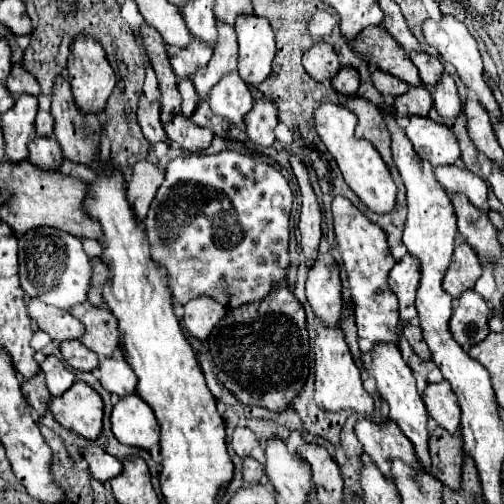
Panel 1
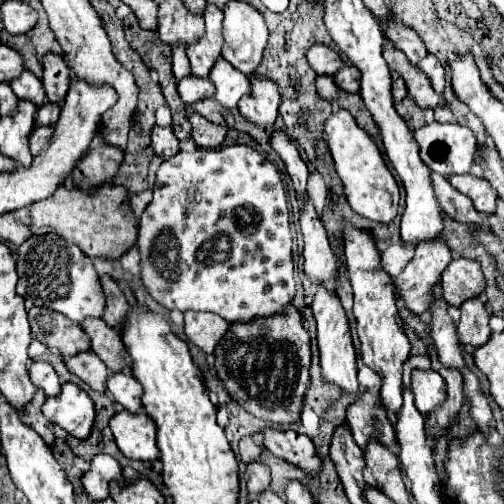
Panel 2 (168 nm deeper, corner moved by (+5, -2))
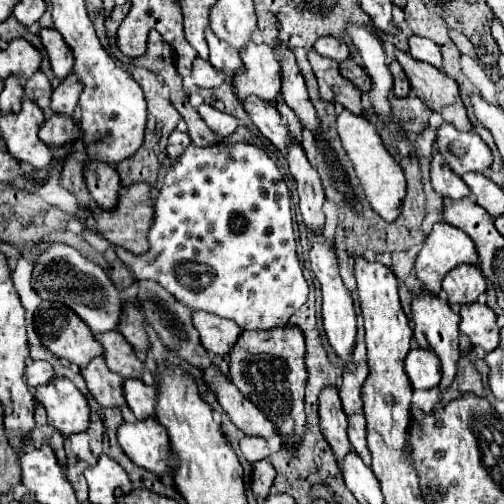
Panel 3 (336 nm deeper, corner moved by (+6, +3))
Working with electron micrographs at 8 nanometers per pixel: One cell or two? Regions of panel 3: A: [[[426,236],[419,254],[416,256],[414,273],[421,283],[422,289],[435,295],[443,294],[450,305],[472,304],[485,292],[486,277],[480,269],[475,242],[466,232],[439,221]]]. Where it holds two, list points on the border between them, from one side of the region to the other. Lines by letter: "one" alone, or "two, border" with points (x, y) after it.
A: two, border (479, 267), (471, 263), (462, 263), (454, 267), (442, 279), (441, 290), (443, 293)

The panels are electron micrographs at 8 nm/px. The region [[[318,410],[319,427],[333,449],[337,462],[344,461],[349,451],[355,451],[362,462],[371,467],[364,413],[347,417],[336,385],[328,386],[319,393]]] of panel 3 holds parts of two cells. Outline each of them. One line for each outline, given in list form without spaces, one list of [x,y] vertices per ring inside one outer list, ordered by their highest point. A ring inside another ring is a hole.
[[[328,386],[318,397],[319,427],[333,449],[338,463],[344,461],[352,447],[348,438],[348,417],[345,414],[338,387]]]
[[[364,413],[348,417],[348,438],[352,451],[357,452],[362,462],[371,467],[370,451],[367,449],[366,418]]]

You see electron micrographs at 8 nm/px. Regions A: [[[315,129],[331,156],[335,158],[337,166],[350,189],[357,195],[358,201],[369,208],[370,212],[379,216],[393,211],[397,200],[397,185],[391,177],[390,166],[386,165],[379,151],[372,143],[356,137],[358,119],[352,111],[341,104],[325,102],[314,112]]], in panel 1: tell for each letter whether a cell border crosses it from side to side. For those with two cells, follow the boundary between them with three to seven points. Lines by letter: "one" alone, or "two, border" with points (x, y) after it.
A: one

